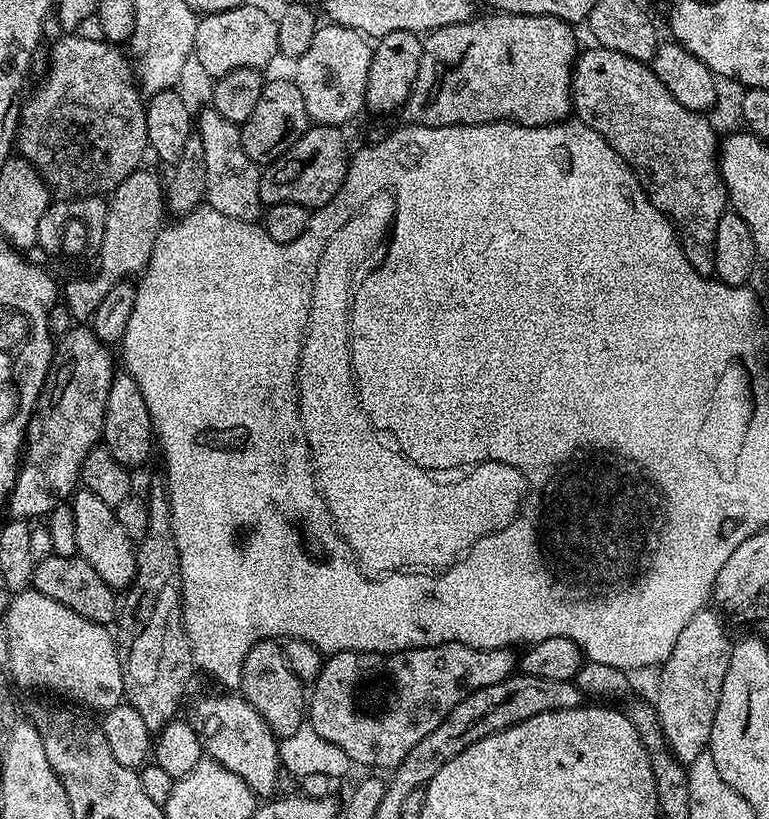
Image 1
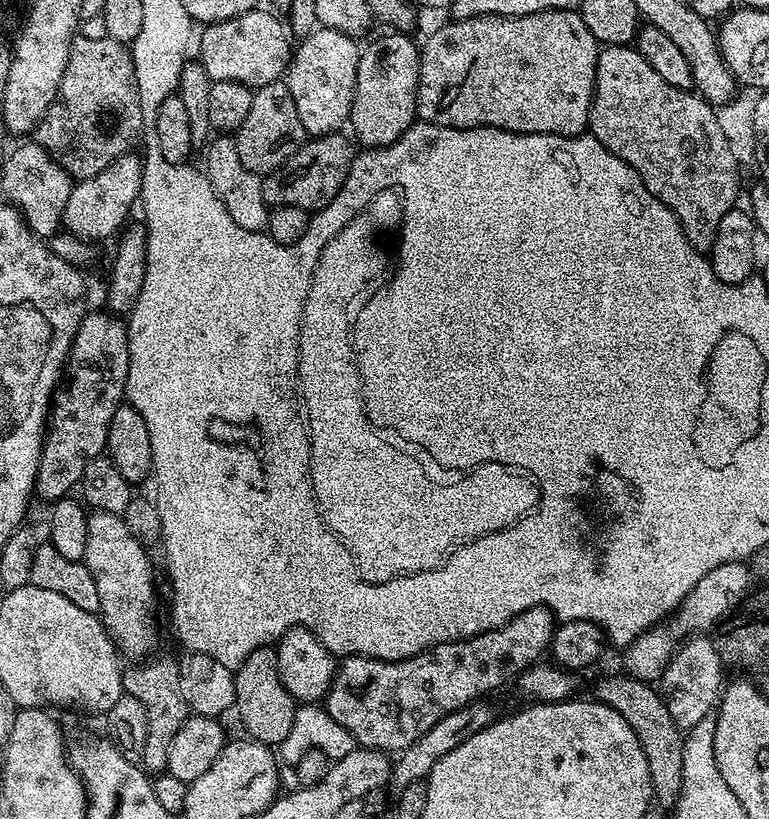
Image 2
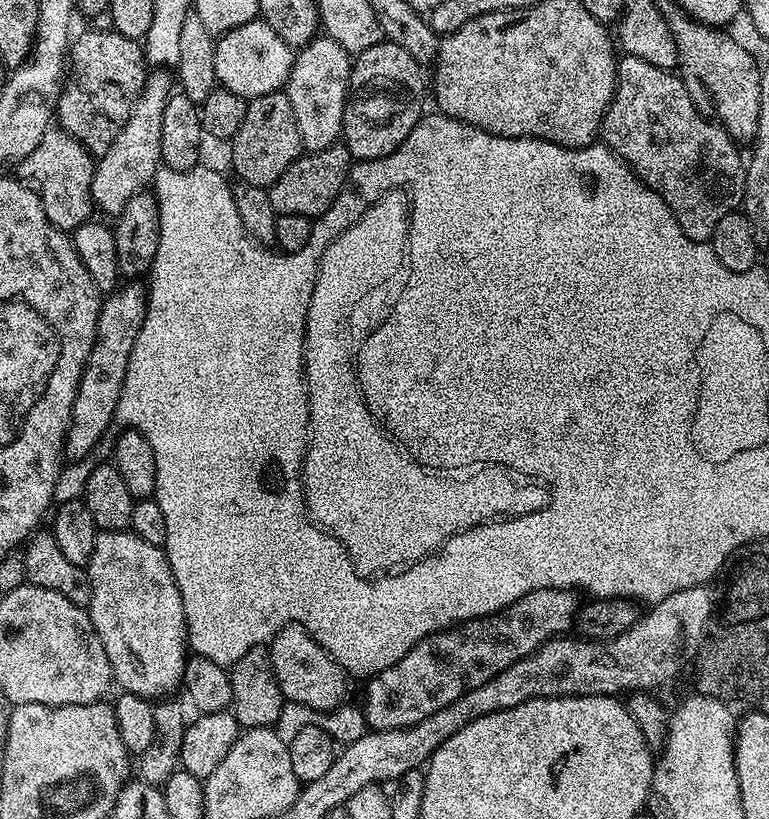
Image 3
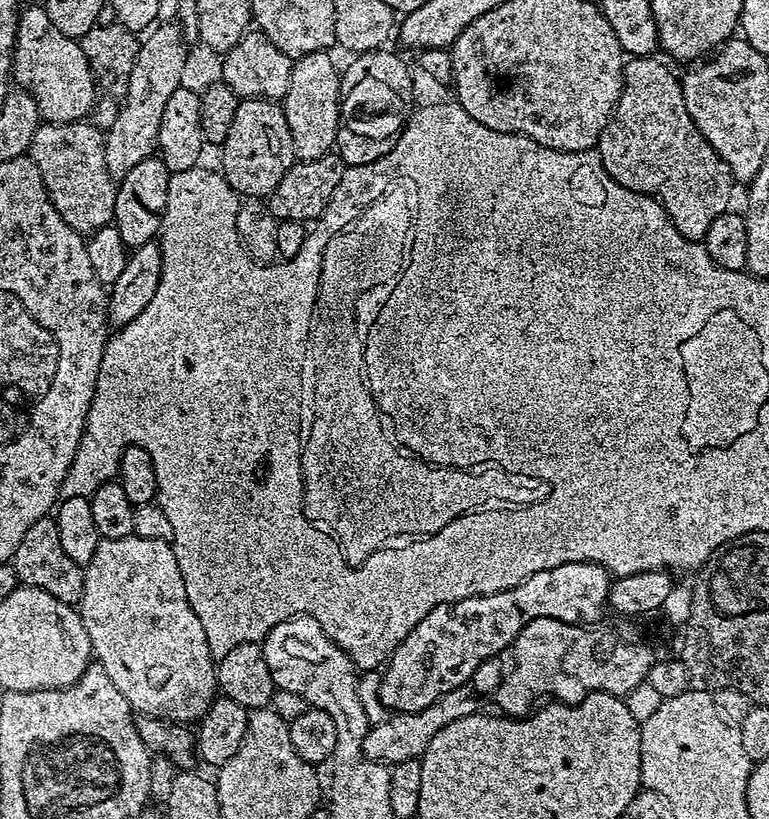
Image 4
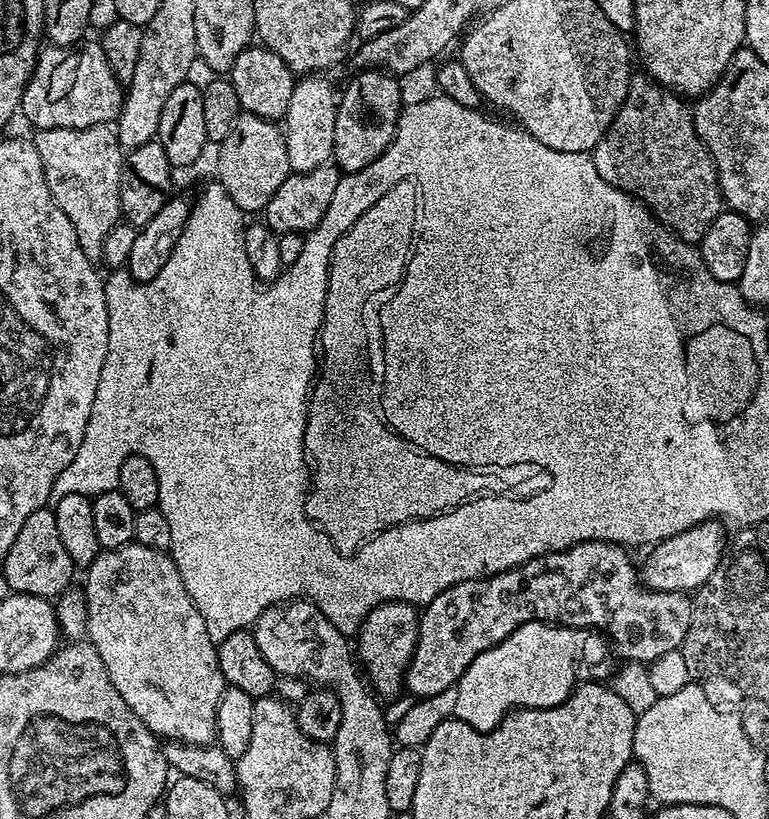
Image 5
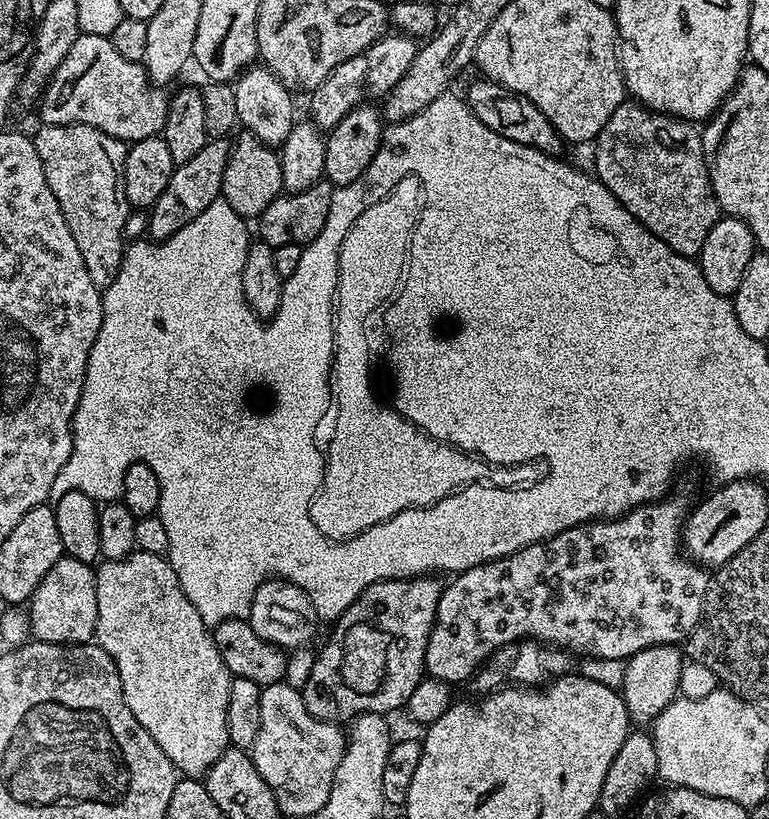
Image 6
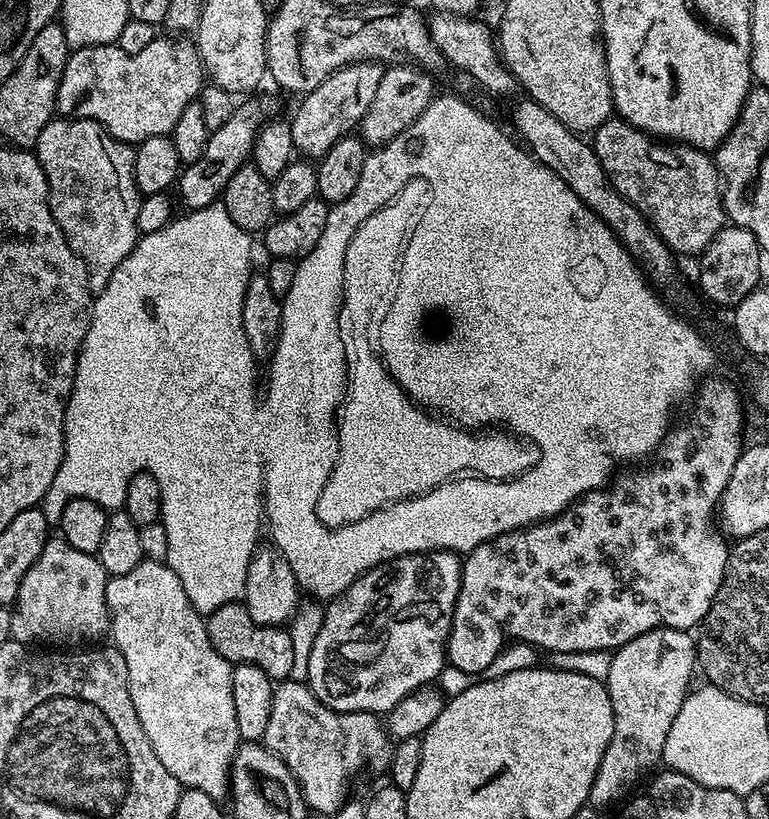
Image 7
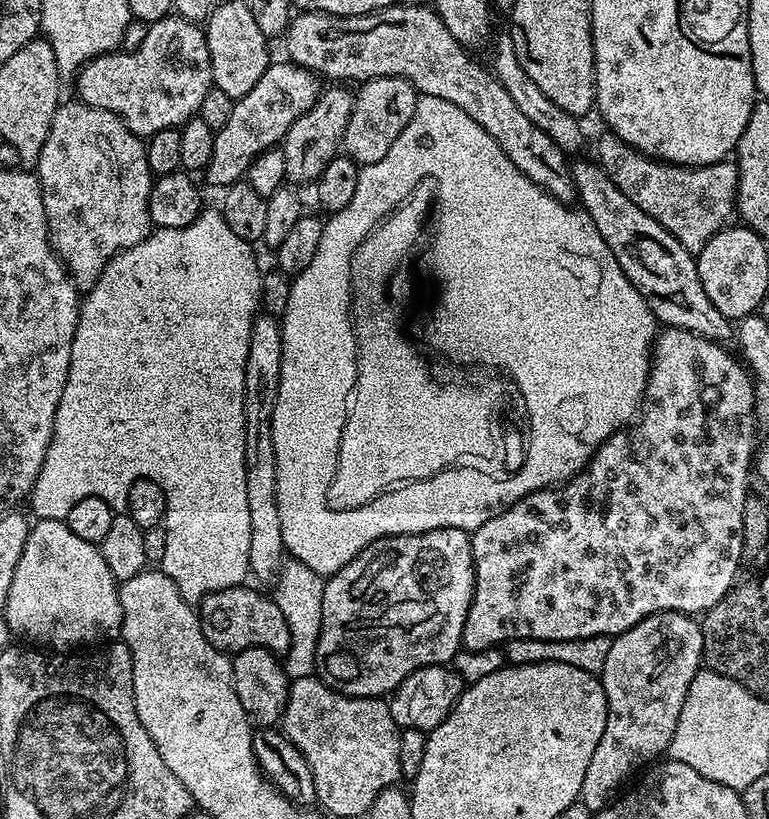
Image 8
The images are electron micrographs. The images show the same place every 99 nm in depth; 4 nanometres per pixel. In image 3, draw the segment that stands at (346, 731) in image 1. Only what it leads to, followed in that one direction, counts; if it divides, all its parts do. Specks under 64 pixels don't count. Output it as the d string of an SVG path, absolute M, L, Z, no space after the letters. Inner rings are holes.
M533 588L530 594L518 598L518 602L502 612L483 616L481 620L467 620L464 624L422 638L422 642L415 644L406 658L394 662L394 666L382 670L365 683L368 685L364 688L362 709L367 727L381 732L414 726L422 722L422 718L430 718L430 714L442 710L442 706L450 706L450 702L462 698L462 694L482 686L482 682L490 682L490 678L506 670L506 666L518 662L523 656L532 655L548 640L563 637L567 633L564 631L567 628L569 631L574 624L578 607L576 596L575 591L566 588Z

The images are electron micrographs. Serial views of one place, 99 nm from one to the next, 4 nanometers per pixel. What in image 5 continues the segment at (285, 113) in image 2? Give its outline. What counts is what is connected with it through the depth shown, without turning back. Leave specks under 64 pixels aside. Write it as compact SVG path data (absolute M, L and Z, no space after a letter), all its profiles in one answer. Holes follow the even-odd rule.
M241 111L234 130L218 146L216 172L218 183L234 198L241 212L245 214L263 213L264 207L274 198L278 186L292 175L290 154L286 154L284 133L279 123L258 118L258 114Z

